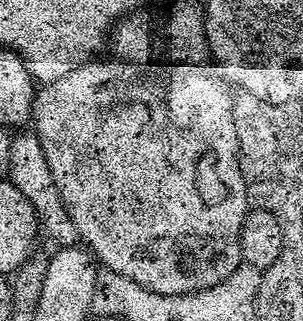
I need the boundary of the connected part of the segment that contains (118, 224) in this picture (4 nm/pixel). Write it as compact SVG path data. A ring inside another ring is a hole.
M100 61L85 62L83 66L74 68L74 72L58 80L43 83L35 91L32 99L31 125L34 127L36 139L42 144L46 164L50 164L50 172L54 176L54 184L62 196L66 212L70 220L74 220L77 235L99 261L100 258L104 261L101 263L107 269L118 272L134 280L134 284L142 284L142 288L150 288L159 294L189 294L195 290L210 288L214 284L222 284L222 280L226 280L230 272L234 272L242 265L240 233L244 217L250 209L246 180L240 167L240 145L234 126L234 94L233 91L228 91L229 83L223 77L215 78L214 75L200 70L204 68L186 62Z

